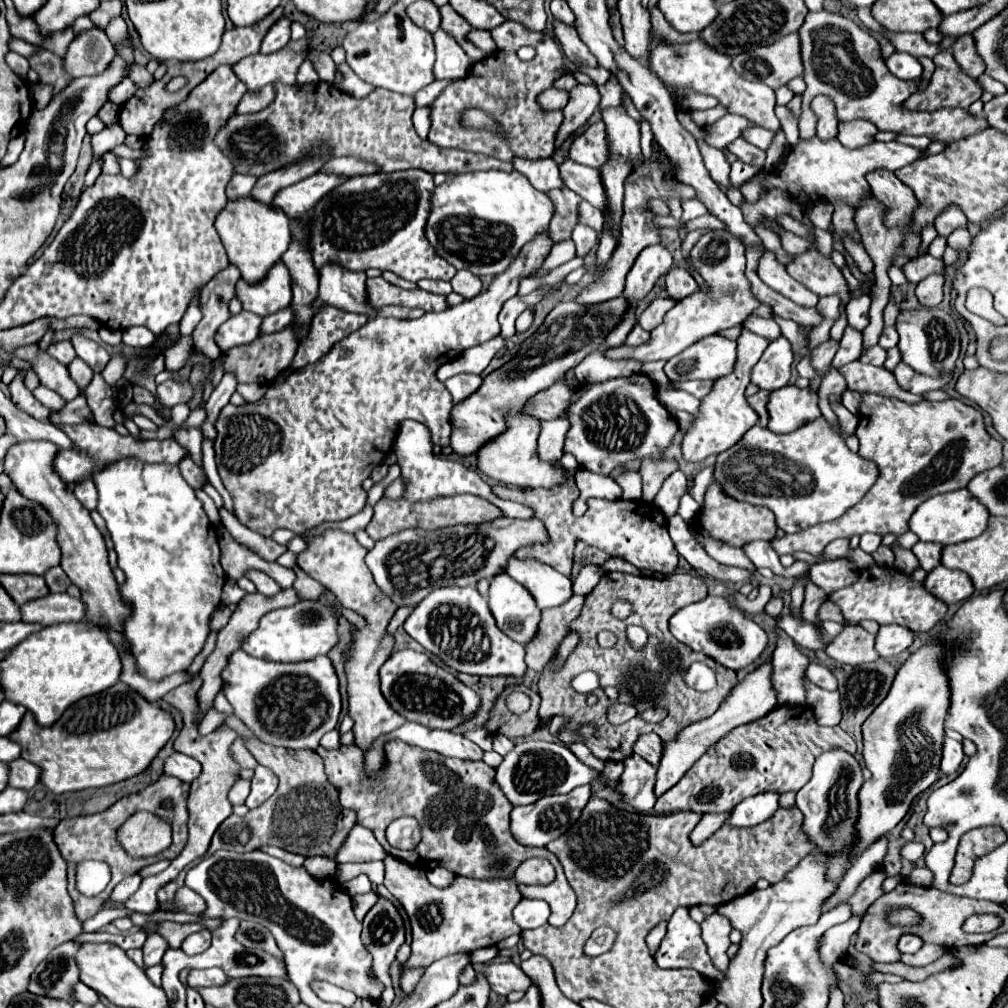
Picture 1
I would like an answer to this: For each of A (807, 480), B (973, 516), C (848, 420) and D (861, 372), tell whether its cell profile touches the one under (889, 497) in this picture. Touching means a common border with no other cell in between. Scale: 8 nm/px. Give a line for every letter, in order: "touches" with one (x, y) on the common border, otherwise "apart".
A: touches (850, 506)
B: touches (929, 498)
C: touches (857, 423)
D: touches (893, 396)

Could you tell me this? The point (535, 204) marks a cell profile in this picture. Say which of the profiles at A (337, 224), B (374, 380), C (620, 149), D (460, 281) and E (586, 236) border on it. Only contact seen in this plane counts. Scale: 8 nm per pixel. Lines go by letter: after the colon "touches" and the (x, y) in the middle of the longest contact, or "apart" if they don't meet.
A: touches (427, 238)
B: touches (519, 250)
C: apart
D: touches (469, 271)
E: apart

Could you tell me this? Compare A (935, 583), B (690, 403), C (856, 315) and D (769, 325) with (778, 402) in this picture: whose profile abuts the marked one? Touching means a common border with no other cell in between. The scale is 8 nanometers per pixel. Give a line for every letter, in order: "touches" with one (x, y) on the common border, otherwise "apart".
A: apart
B: apart
C: apart
D: apart

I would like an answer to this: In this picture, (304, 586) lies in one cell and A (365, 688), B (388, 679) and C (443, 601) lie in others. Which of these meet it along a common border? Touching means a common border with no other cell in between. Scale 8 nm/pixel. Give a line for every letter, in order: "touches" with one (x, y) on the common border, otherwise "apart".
A: touches (311, 576)
B: apart
C: apart

